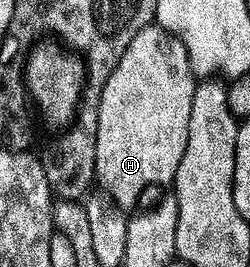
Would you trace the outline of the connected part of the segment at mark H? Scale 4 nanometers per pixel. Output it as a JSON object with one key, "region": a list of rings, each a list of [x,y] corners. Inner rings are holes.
{"region":[[[159,26],[142,30],[126,50],[118,70],[106,82],[100,99],[96,137],[96,184],[99,191],[107,196],[121,210],[136,210],[141,207],[140,199],[148,188],[157,184],[160,188],[171,189],[176,183],[178,166],[186,158],[186,142],[190,138],[190,110],[194,110],[194,94],[198,87],[198,77],[186,46],[179,36]]]}

